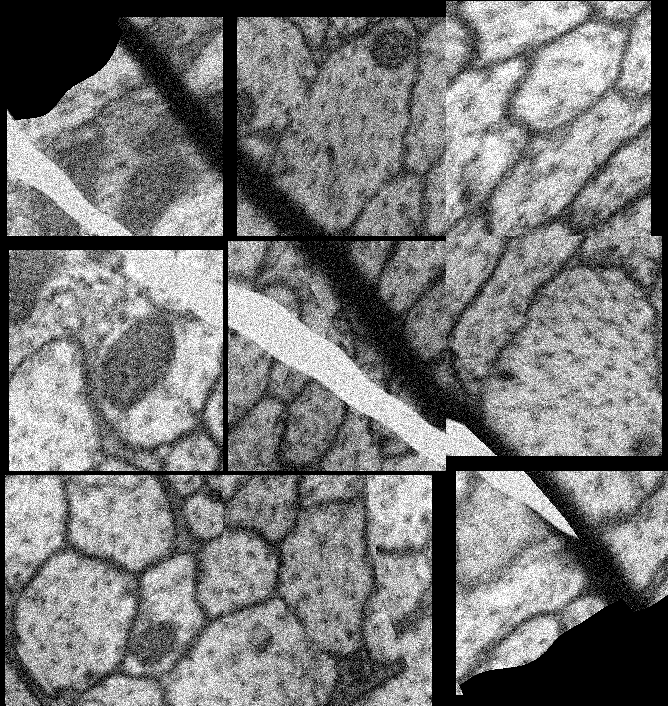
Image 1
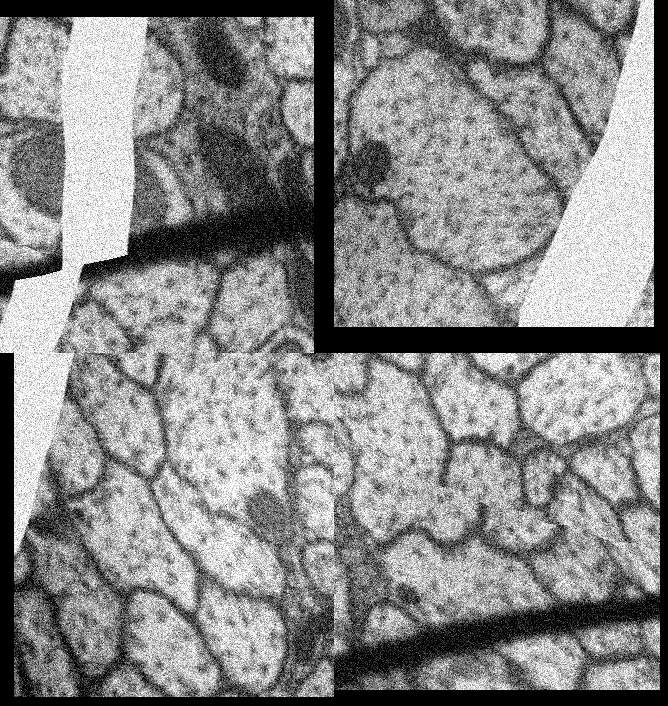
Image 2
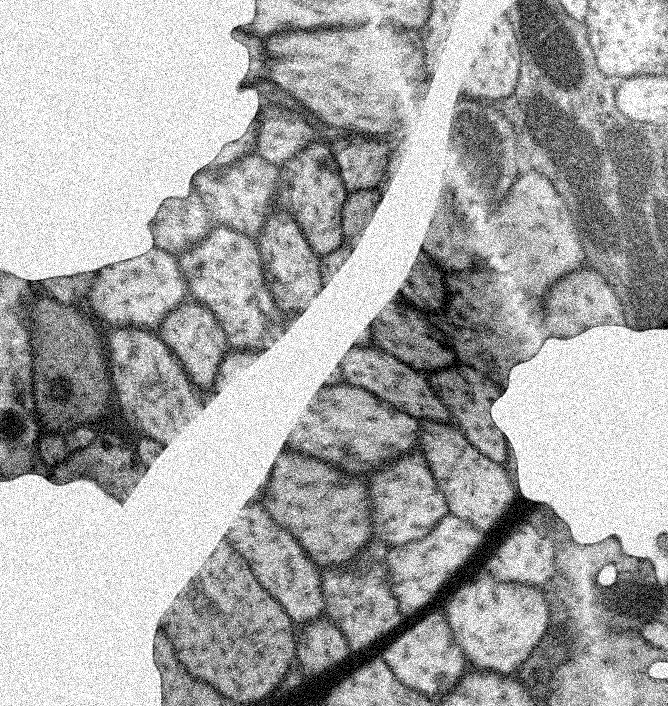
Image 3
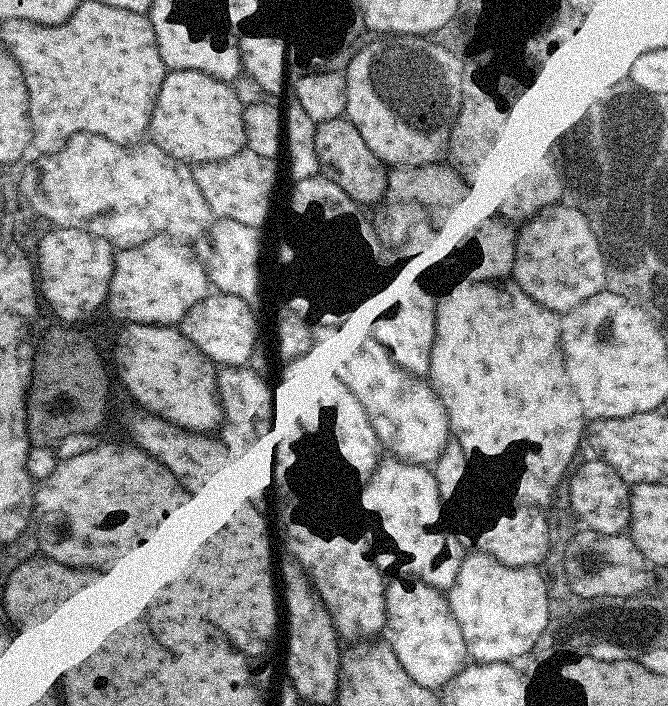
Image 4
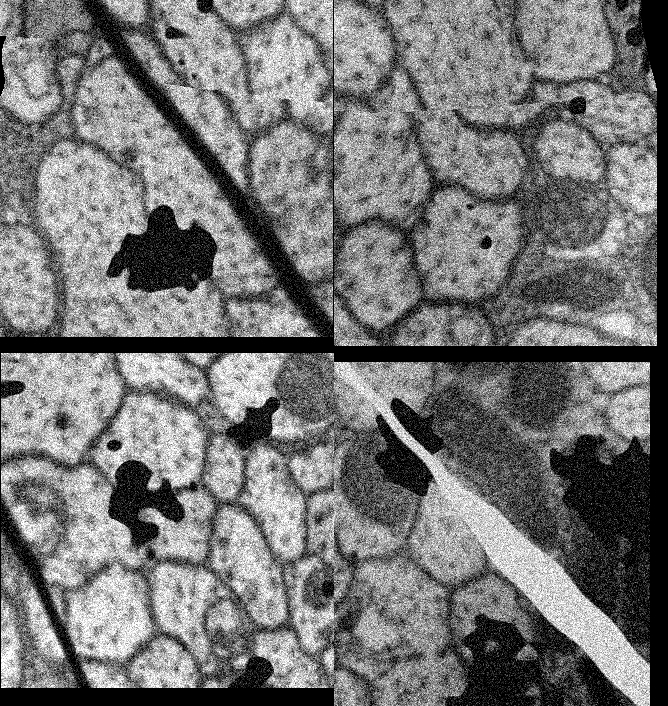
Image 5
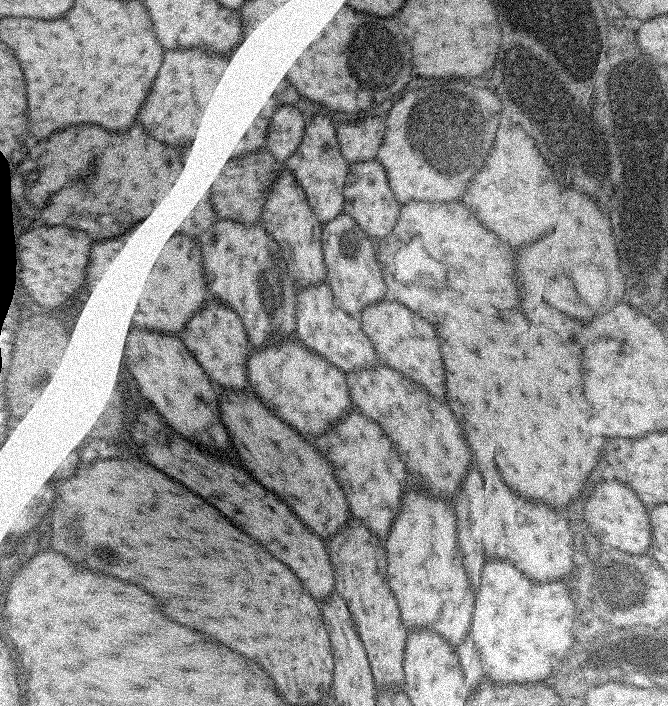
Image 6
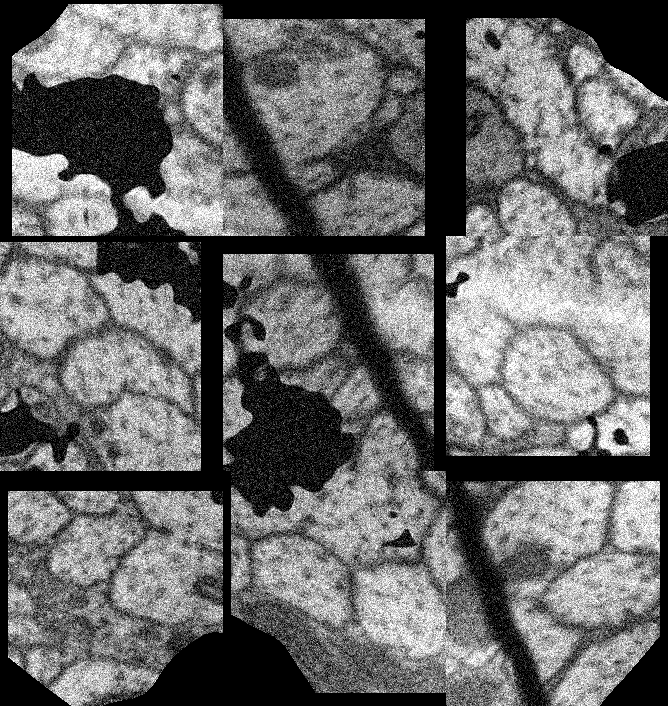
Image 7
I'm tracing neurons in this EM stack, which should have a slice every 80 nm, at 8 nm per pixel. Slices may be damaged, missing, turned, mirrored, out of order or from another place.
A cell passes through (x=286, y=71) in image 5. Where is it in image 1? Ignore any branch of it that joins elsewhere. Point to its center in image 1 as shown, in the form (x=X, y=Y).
(x=419, y=258)

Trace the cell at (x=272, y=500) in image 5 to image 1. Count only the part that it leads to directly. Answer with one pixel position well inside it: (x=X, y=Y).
(x=248, y=457)

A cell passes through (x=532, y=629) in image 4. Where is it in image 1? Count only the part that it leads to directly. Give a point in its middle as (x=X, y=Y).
(x=521, y=9)

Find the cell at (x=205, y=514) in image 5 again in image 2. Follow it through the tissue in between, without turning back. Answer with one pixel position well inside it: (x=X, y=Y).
(x=581, y=573)

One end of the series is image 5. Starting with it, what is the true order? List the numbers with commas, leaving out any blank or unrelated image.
5, 6, 4, 7, 3, 2, 1

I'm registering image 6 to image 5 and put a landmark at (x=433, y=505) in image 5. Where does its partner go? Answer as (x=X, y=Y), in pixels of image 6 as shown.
(x=505, y=146)

